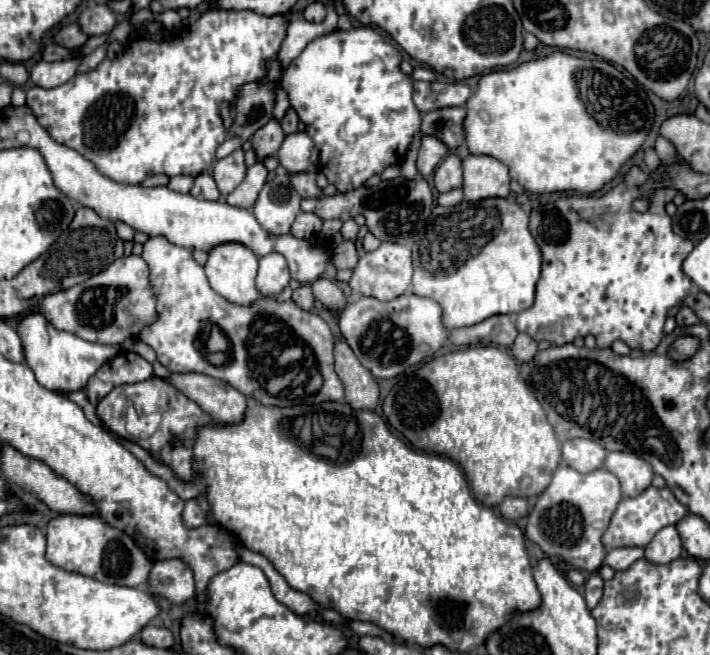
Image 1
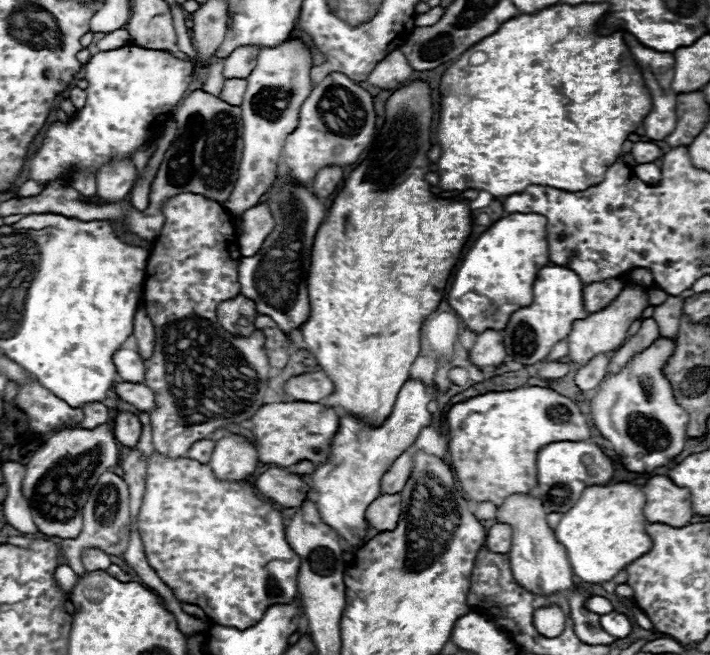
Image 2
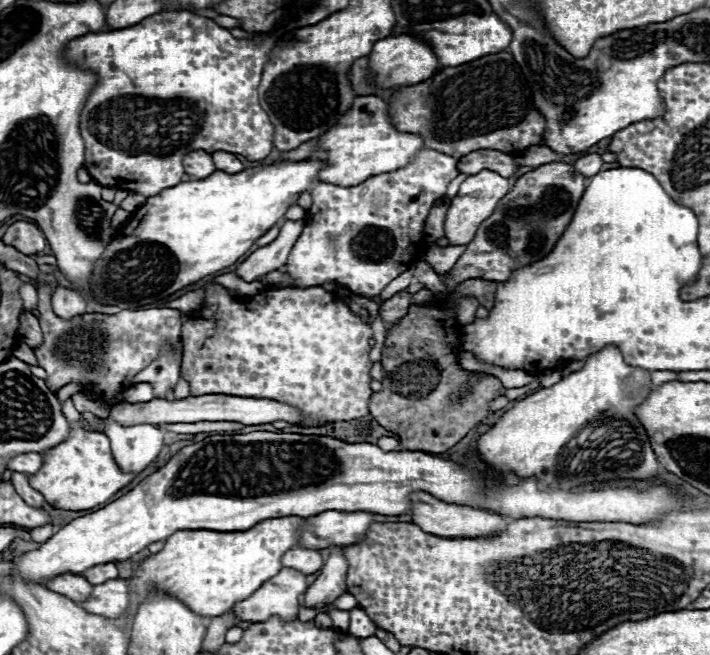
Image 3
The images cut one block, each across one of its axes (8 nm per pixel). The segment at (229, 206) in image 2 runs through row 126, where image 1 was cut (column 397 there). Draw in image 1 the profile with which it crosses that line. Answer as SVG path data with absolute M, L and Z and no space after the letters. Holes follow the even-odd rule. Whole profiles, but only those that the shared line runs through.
M394 242L380 244L374 252L360 256L348 284L350 284L354 296L374 296L378 300L392 300L396 296L406 294L410 284L412 284L412 254L410 254L410 248L398 246Z

